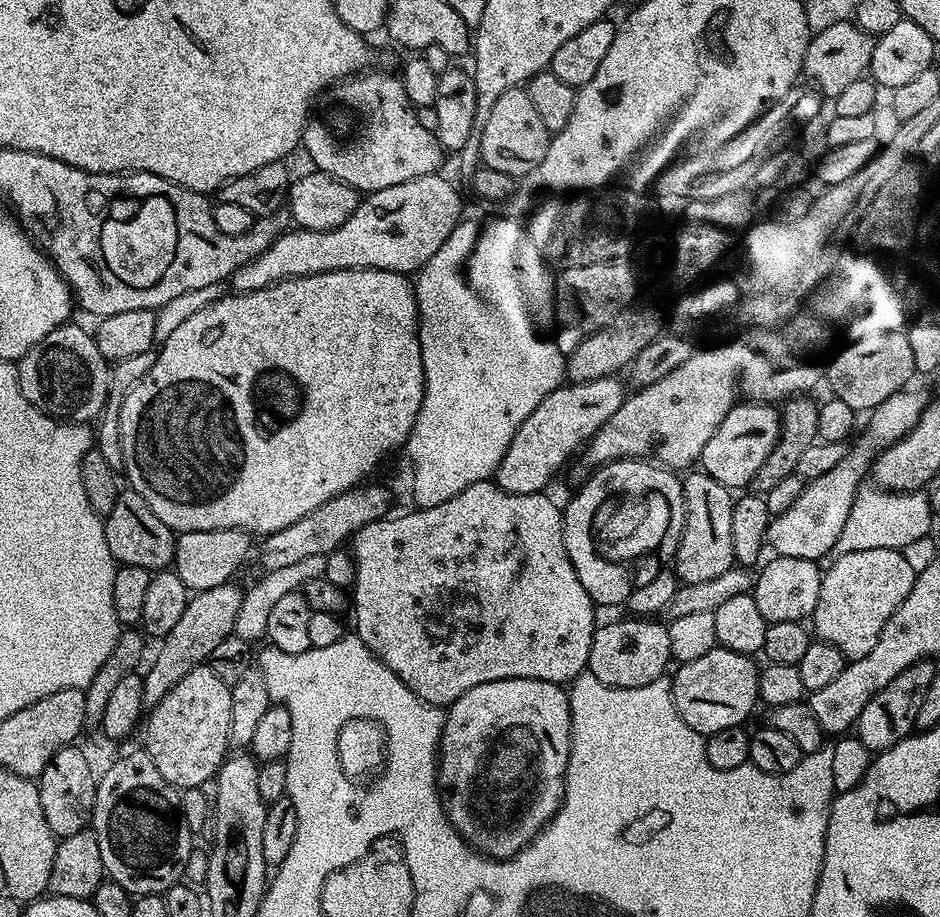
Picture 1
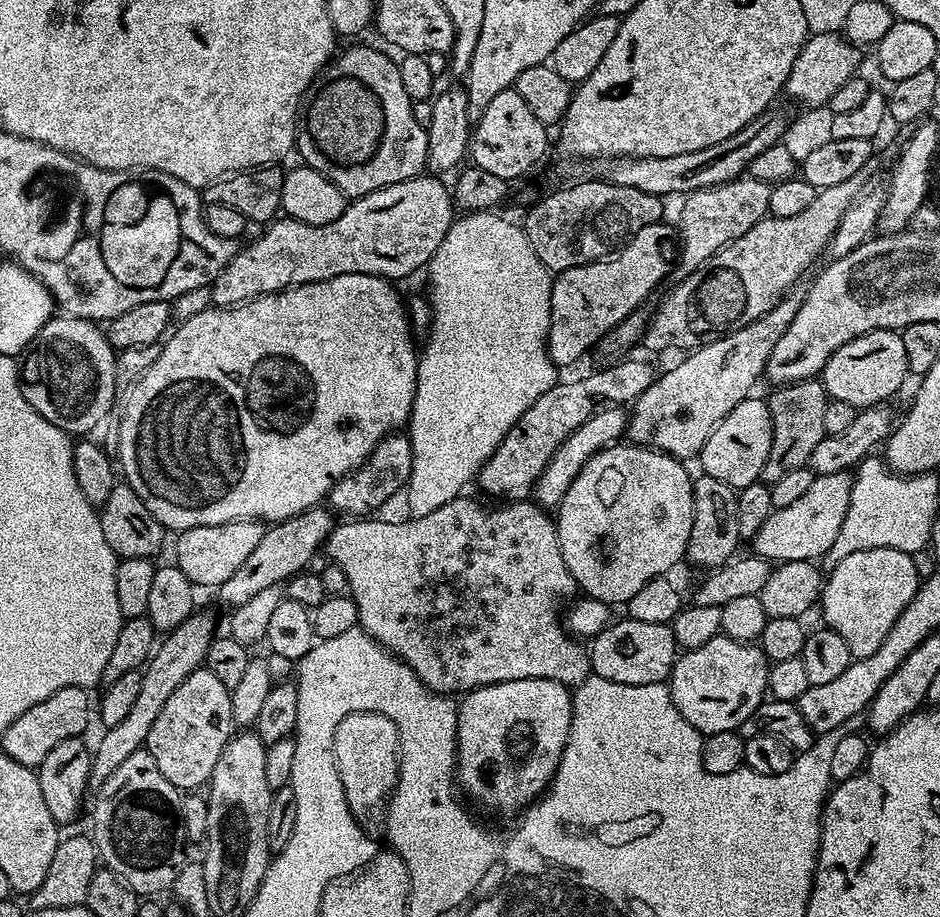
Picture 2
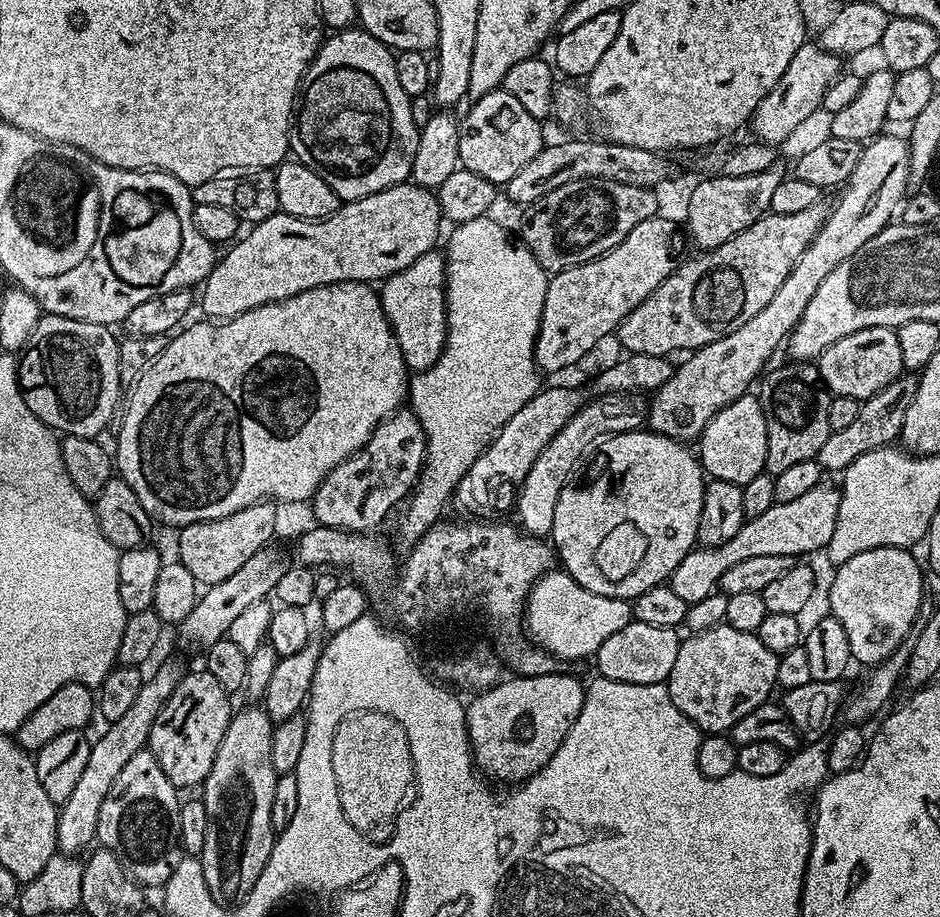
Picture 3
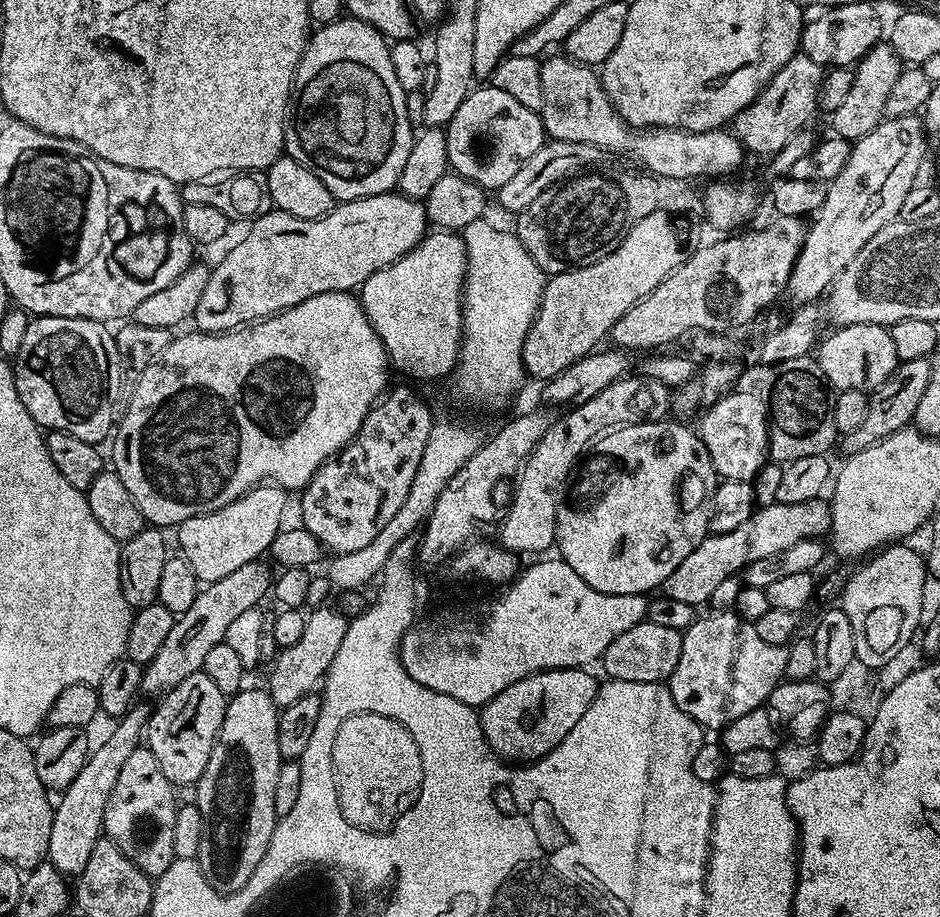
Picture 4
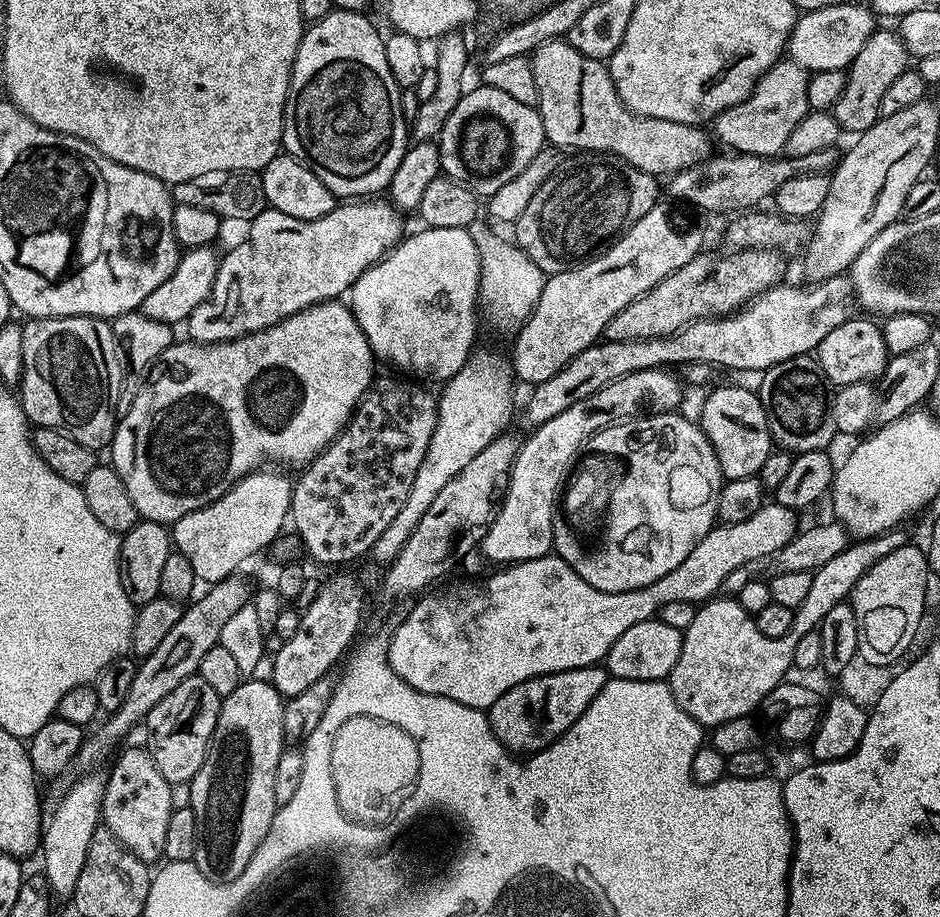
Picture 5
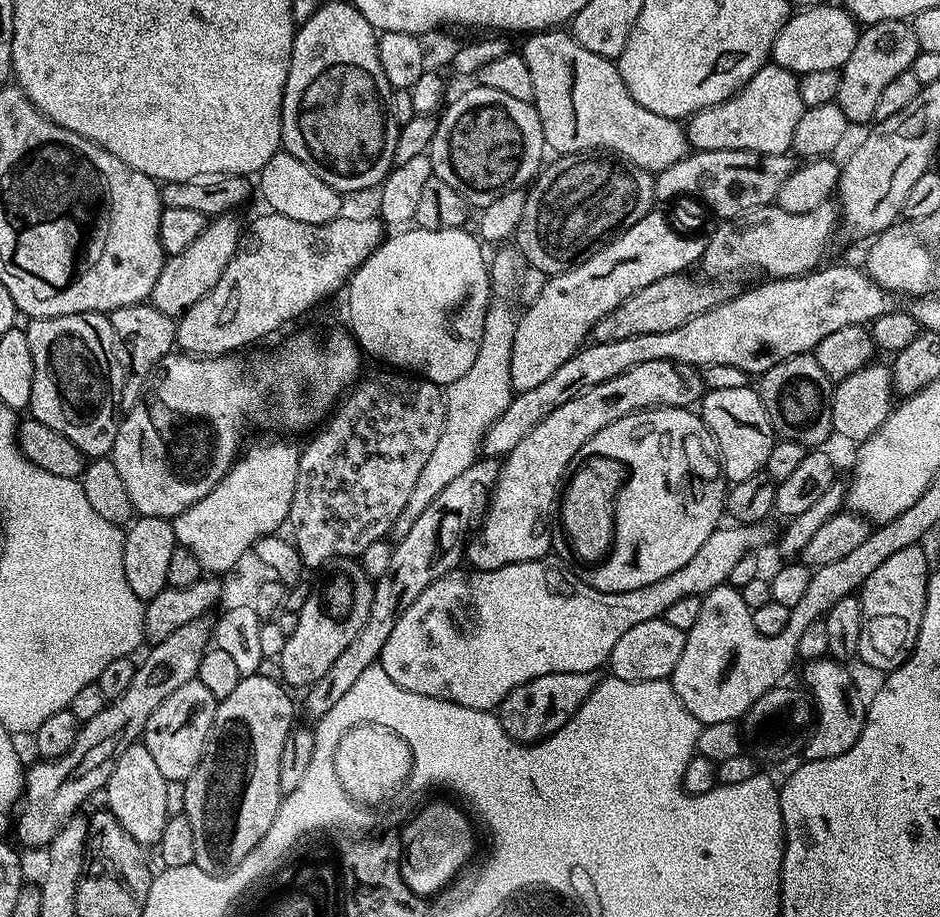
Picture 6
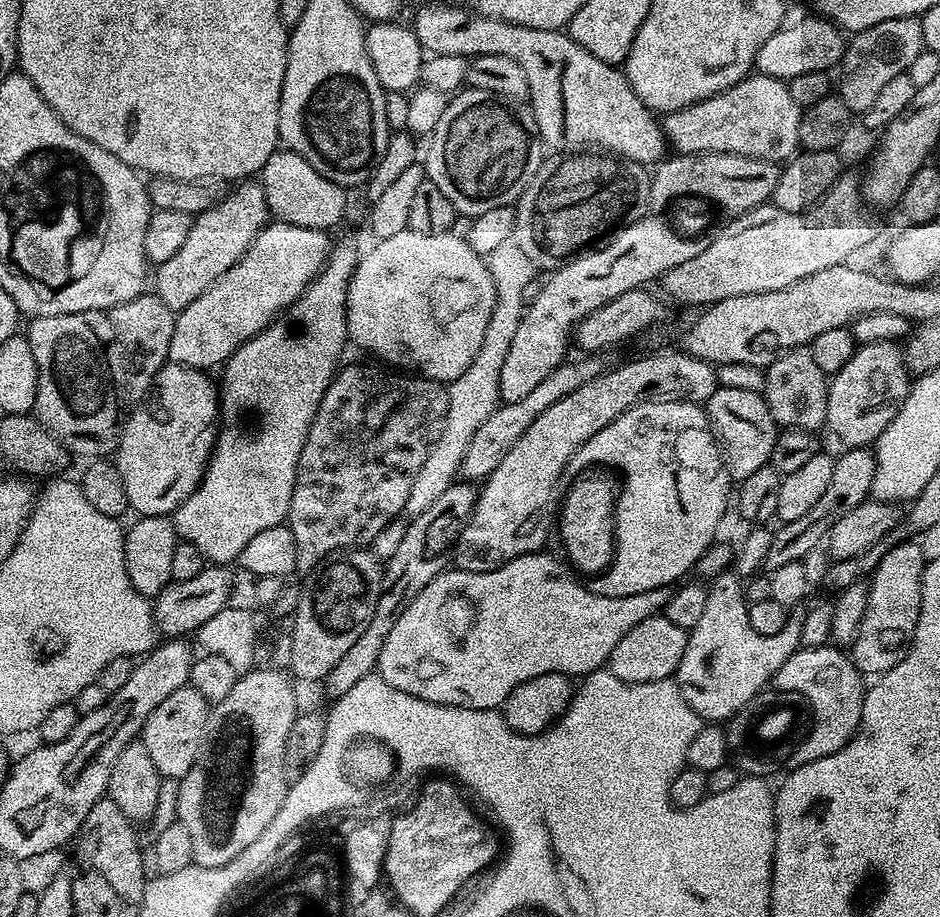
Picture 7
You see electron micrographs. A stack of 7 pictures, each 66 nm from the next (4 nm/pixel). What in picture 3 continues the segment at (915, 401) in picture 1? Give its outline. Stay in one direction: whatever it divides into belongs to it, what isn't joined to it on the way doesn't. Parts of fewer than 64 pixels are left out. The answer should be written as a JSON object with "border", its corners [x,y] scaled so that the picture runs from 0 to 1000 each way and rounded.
{"border":[[[873,526],[857,539],[844,543],[840,547],[823,549],[819,556],[793,566],[791,573],[777,587],[777,591],[768,591],[763,598],[741,595],[723,616],[715,623],[713,636],[717,648],[726,651],[726,656],[737,659],[747,656],[747,652],[763,644],[768,626],[777,622],[777,617],[785,617],[785,613],[803,606],[823,606],[836,604],[855,609],[859,602],[870,603],[877,600],[887,583],[888,569],[891,566],[894,551],[894,533],[887,527]]]}

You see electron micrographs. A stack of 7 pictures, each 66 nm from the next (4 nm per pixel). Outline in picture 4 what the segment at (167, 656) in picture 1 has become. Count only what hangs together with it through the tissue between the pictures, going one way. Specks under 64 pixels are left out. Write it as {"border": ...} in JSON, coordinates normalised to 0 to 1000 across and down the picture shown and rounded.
{"border":[[[149,766],[139,772],[135,780],[129,782],[124,788],[128,791],[116,800],[106,816],[97,817],[83,848],[79,848],[79,853],[74,853],[74,857],[67,860],[65,868],[68,869],[59,874],[49,938],[69,957],[85,954],[96,936],[96,927],[100,927],[100,923],[109,915],[111,880],[117,870],[117,862],[121,862],[121,853],[126,853],[126,840],[130,840],[134,827],[138,827],[138,822],[143,822],[143,818],[150,815],[159,780],[159,769]]]}

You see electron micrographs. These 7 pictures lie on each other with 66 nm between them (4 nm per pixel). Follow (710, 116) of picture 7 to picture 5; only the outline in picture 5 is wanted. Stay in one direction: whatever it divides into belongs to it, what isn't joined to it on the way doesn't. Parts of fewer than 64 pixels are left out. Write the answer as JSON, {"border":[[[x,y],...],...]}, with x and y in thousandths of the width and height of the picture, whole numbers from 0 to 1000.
{"border":[[[837,63],[827,65],[824,72],[802,94],[802,98],[787,113],[777,116],[771,122],[765,122],[756,132],[755,140],[771,157],[771,162],[780,167],[791,167],[812,171],[824,171],[834,166],[845,137],[853,133],[862,119],[857,111],[857,94],[861,80],[853,72]]]}

